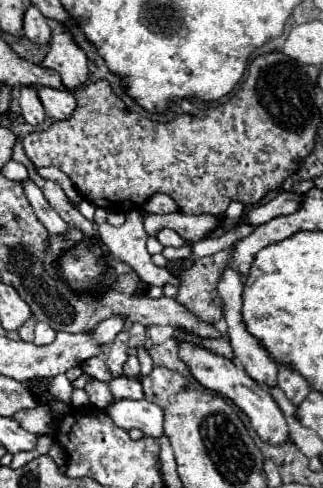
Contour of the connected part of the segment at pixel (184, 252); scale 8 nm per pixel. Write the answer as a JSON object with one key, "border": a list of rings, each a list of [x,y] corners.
{"border":[[[180,246],[180,248],[164,248],[164,252],[162,252],[168,260],[188,260],[188,262],[192,262],[194,258],[192,258],[192,246]]]}

